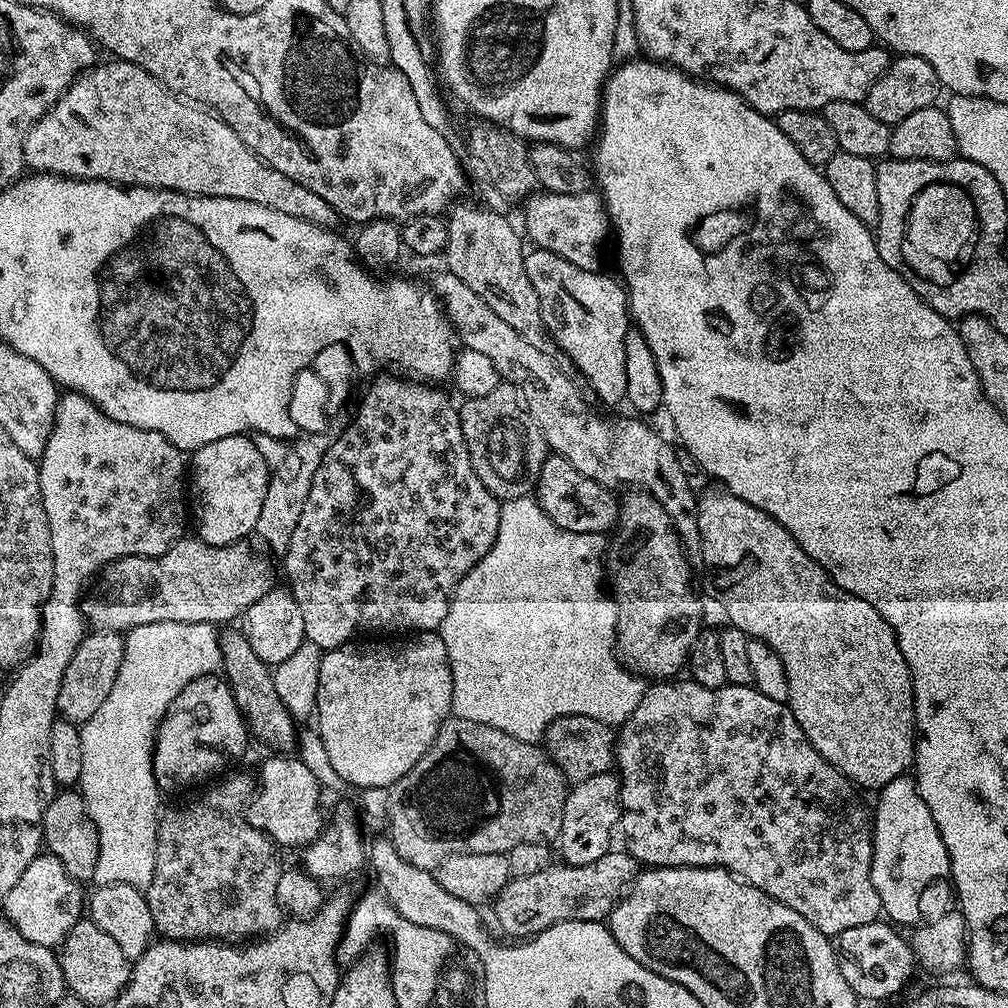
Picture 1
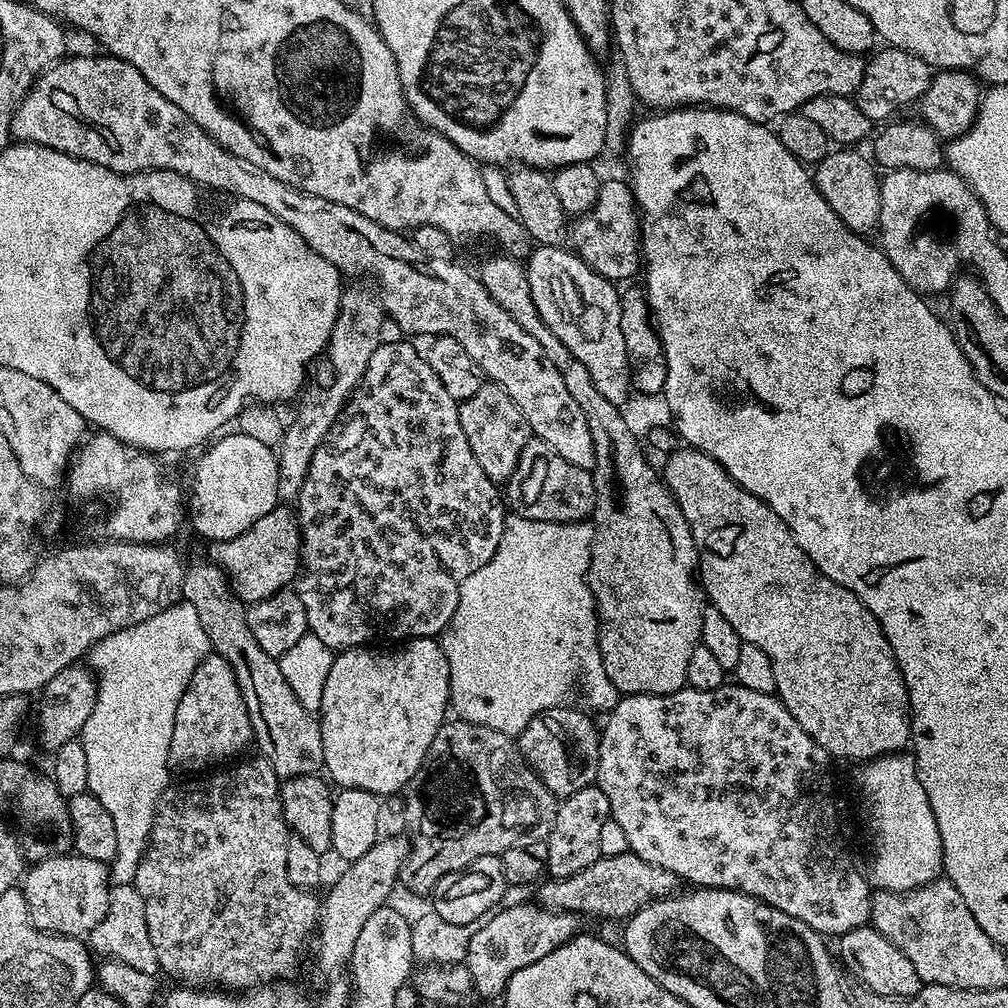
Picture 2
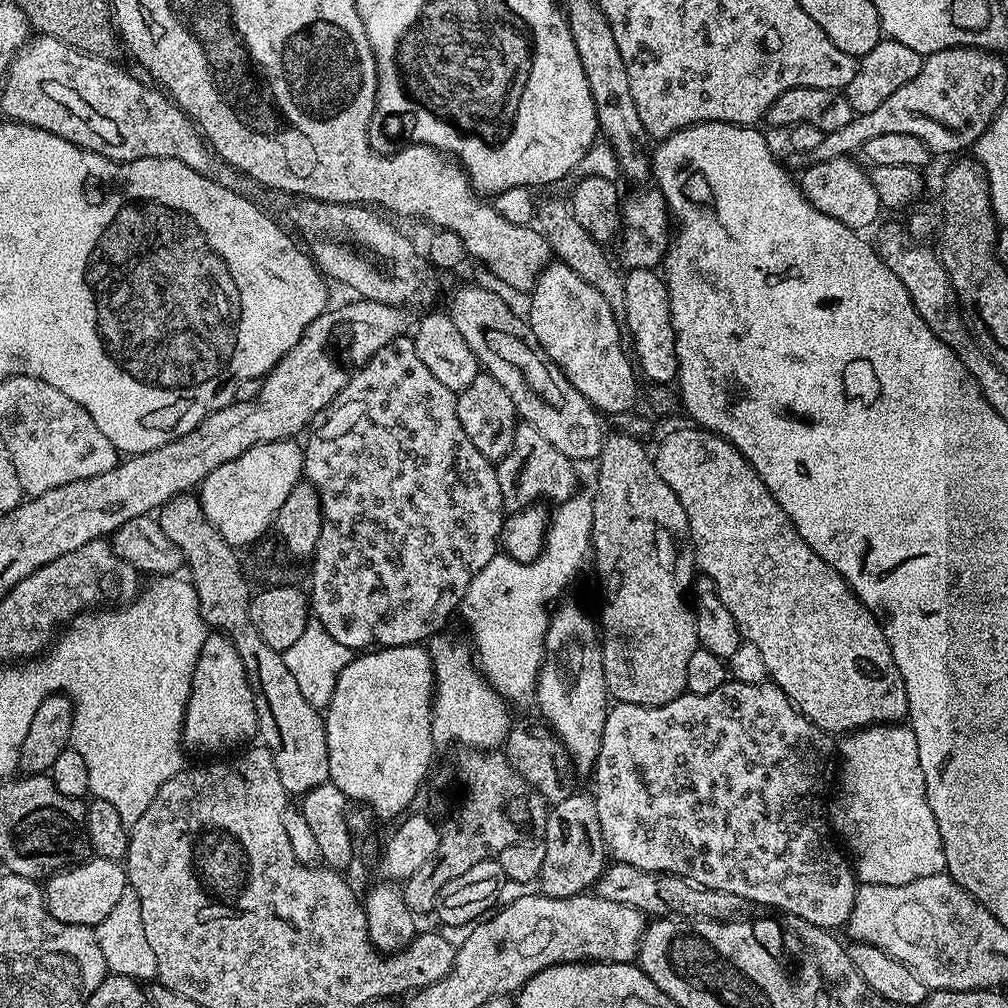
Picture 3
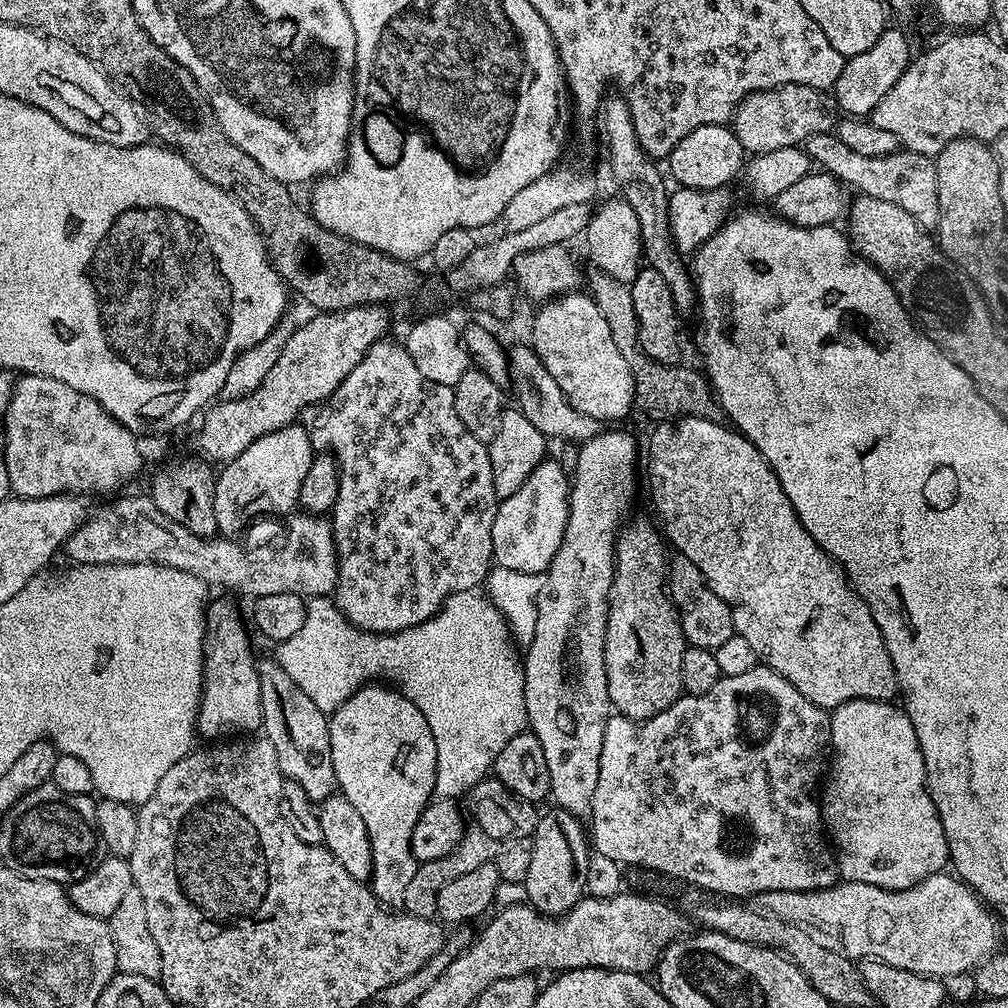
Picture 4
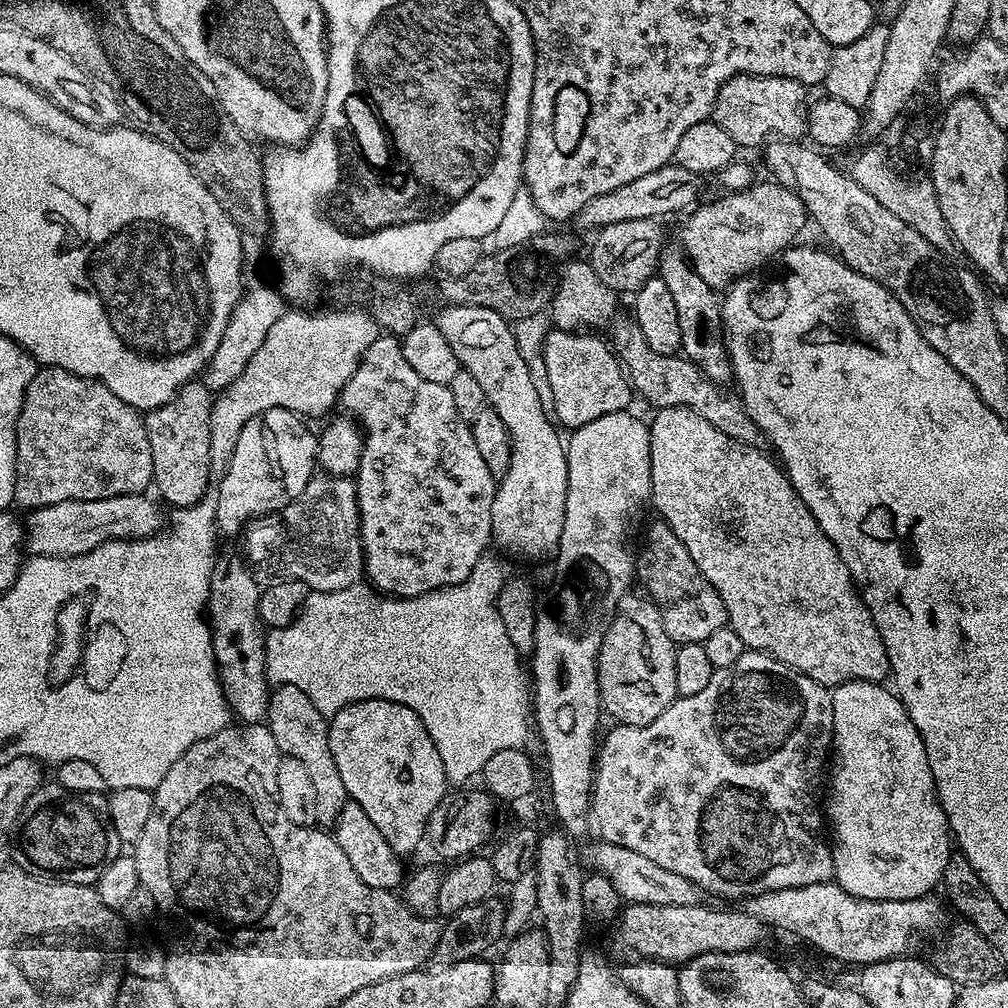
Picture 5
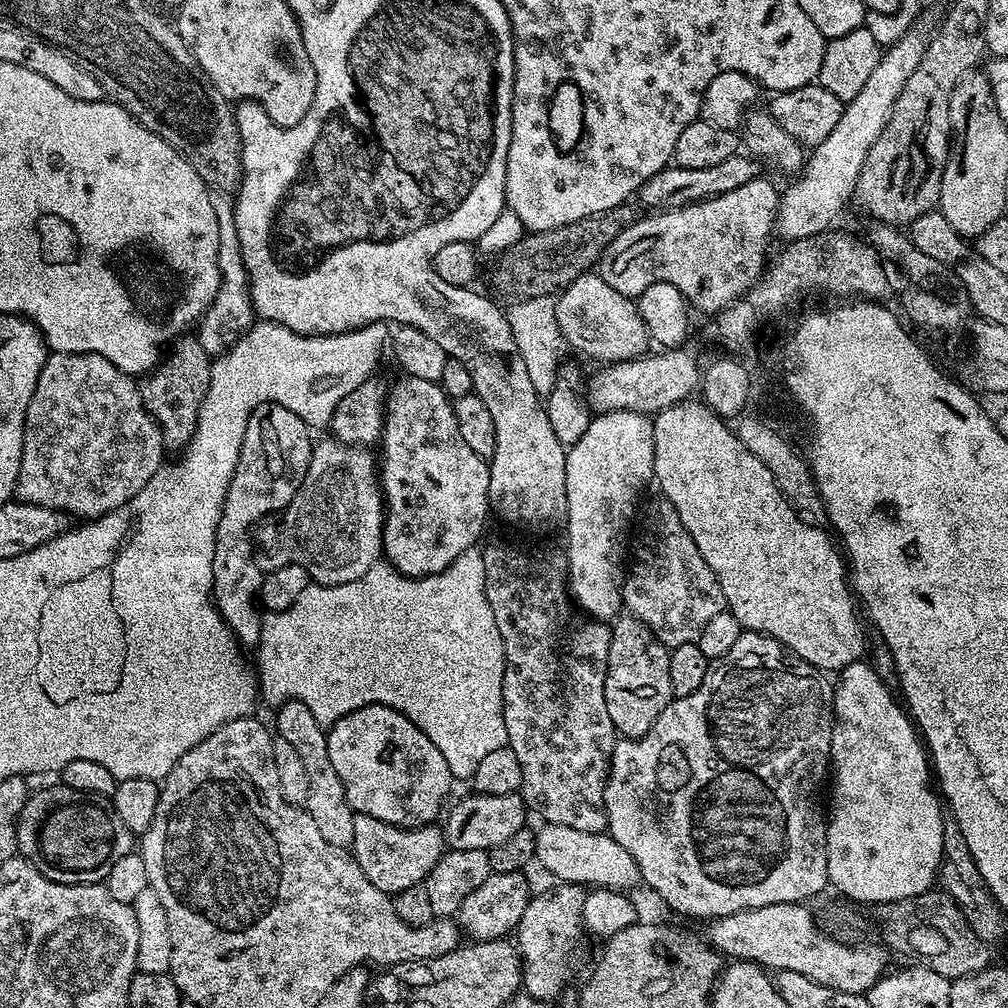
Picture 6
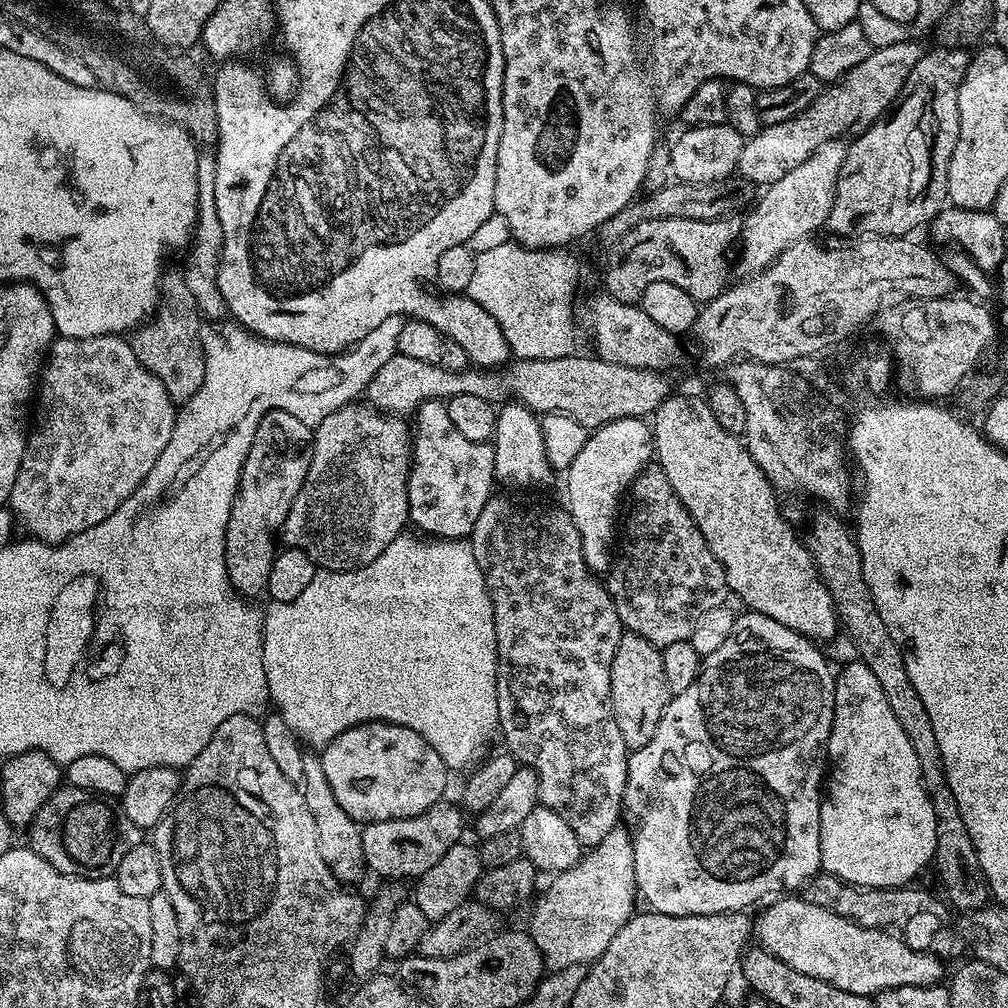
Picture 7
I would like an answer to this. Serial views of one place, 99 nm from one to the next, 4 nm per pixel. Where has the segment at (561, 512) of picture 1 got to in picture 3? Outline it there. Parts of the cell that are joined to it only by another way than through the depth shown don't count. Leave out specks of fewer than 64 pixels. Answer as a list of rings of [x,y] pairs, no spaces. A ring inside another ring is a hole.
[[[523,422],[517,423],[514,430],[514,442],[510,446],[510,450],[495,465],[498,490],[502,490],[505,513],[523,512],[525,508],[531,507],[532,504],[549,502],[548,500],[553,500],[553,505],[556,506],[566,502],[578,490],[576,468],[577,465],[574,461],[566,454],[562,454],[562,450],[550,446],[550,442],[546,442],[546,438],[542,438],[542,434],[538,434],[538,430],[534,430],[534,426]]]

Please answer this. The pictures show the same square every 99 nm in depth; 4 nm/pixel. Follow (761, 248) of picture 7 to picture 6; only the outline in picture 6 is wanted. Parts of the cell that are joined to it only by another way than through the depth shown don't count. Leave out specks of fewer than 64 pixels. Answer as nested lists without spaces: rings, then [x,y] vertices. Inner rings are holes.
[[[917,22],[902,34],[891,46],[881,55],[878,66],[874,66],[874,74],[870,74],[870,79],[866,81],[866,86],[862,86],[858,98],[847,101],[844,105],[842,118],[838,118],[838,126],[826,137],[826,142],[822,142],[818,147],[811,149],[807,153],[802,171],[798,178],[788,189],[783,189],[780,197],[780,208],[776,212],[776,232],[785,236],[785,241],[805,240],[811,236],[817,236],[829,231],[836,220],[836,215],[843,210],[856,195],[856,183],[858,174],[862,174],[862,166],[866,162],[866,154],[874,142],[882,134],[890,114],[894,110],[894,102],[898,102],[898,94],[902,94],[902,88],[910,79],[910,74],[918,70],[918,62],[922,62],[922,54],[926,54],[926,46],[930,39],[930,28],[923,22]]]

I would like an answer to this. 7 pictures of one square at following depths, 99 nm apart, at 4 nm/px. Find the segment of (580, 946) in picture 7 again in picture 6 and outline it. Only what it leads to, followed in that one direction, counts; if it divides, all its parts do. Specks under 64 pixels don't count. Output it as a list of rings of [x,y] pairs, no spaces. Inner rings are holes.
[[[561,883],[553,892],[533,895],[526,906],[526,914],[518,922],[514,943],[520,949],[520,964],[524,967],[522,988],[527,995],[545,1002],[555,1001],[564,990],[572,963],[586,937],[582,908],[585,889],[579,884]]]

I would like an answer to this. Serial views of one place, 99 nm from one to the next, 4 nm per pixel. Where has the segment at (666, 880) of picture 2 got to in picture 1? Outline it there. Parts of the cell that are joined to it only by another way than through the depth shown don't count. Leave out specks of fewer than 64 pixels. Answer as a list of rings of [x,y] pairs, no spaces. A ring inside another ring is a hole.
[[[627,850],[608,851],[598,862],[574,866],[553,862],[538,874],[526,874],[509,880],[494,901],[496,924],[508,938],[531,938],[558,922],[575,920],[607,921],[628,894],[638,875],[638,861]]]

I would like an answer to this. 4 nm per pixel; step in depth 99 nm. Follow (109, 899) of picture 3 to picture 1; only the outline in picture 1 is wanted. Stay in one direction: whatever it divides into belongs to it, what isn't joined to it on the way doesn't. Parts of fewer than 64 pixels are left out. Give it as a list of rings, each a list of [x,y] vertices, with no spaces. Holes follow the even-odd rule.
[[[41,854],[26,866],[26,870],[22,870],[22,878],[14,882],[14,890],[10,890],[2,902],[2,912],[22,938],[38,946],[55,949],[63,945],[70,930],[85,915],[86,892],[84,896],[80,888],[83,888],[81,881],[66,874],[66,866],[62,866],[56,856]]]

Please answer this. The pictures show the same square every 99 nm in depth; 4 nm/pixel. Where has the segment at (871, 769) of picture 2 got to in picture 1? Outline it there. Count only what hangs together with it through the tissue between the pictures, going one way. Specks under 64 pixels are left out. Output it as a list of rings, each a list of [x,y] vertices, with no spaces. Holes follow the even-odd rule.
[[[905,774],[894,778],[894,782],[879,789],[877,796],[880,797],[876,800],[876,808],[874,804],[870,878],[874,882],[874,890],[878,890],[883,915],[893,925],[909,924],[909,926],[915,926],[921,923],[922,901],[925,899],[928,889],[949,875],[946,842],[942,842],[942,834],[938,834],[938,826],[934,826],[930,806],[926,806],[916,781],[911,775]]]

